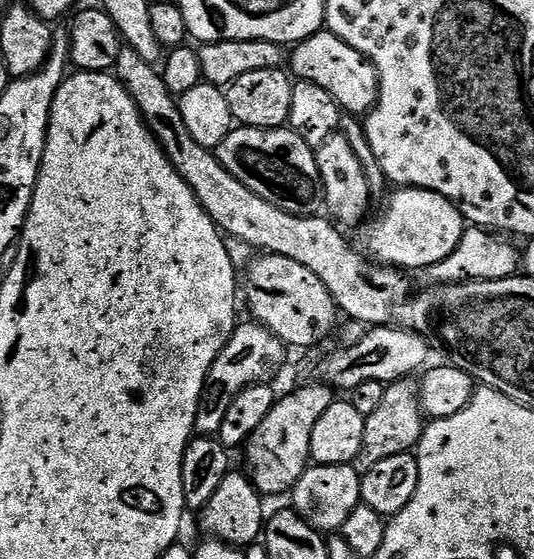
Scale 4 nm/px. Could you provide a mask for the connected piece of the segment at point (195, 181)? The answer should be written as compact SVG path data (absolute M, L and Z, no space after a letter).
M124 49L118 58L116 78L134 98L138 112L146 120L146 126L154 134L154 139L162 147L168 161L174 166L176 173L184 177L219 231L231 240L239 239L252 247L263 247L263 252L290 258L316 273L333 295L345 318L347 315L348 318L366 323L370 327L394 324L419 333L427 330L425 301L418 299L415 303L406 303L410 287L398 276L401 274L395 268L379 265L367 258L357 246L354 248L341 235L343 232L329 218L288 213L276 204L264 201L264 197L252 193L248 185L232 177L232 173L228 173L228 169L224 169L224 165L218 160L217 154L192 137L188 125L184 123L184 117L180 115L178 99L171 95L163 72L155 64L149 63L136 50Z

